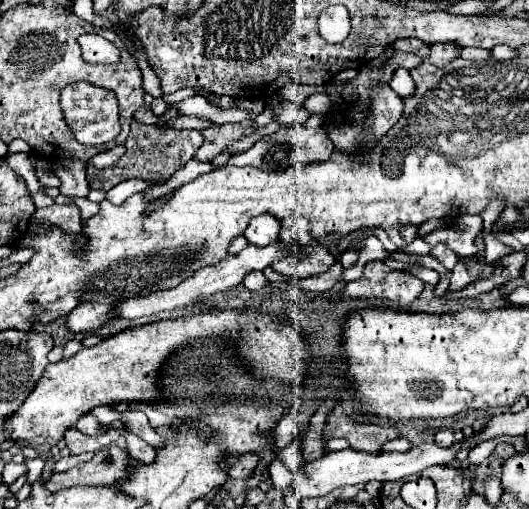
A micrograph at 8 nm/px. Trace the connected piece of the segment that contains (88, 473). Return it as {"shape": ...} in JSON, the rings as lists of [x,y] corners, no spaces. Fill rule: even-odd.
{"shape":[[[106,447],[88,463],[80,463],[64,473],[52,473],[44,487],[48,491],[60,491],[62,487],[66,489],[76,485],[114,485],[116,481],[124,481],[128,477],[126,469],[130,469],[130,457],[126,451]]]}

